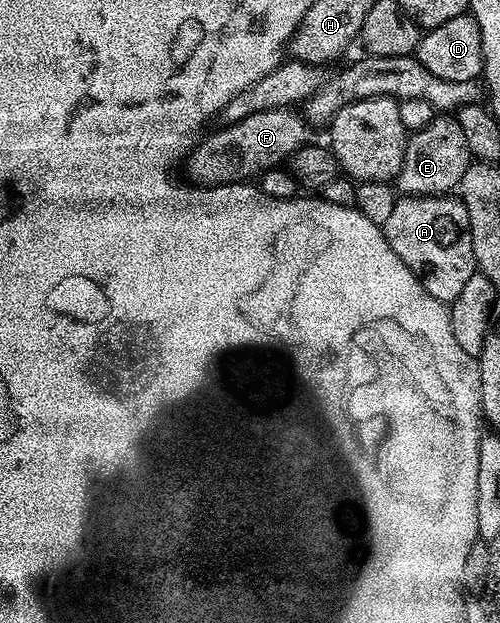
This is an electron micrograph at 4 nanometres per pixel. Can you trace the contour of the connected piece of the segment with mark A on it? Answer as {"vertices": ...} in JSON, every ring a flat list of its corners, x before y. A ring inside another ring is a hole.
{"vertices":[[403,195,396,198,393,205,393,213,382,226,383,235,393,245,393,253,409,265,409,269,417,278,419,284,424,287,440,305,450,305,461,293,465,281,477,274,475,258,473,257,473,237,469,229,469,213,465,205,458,197,447,195]]}

